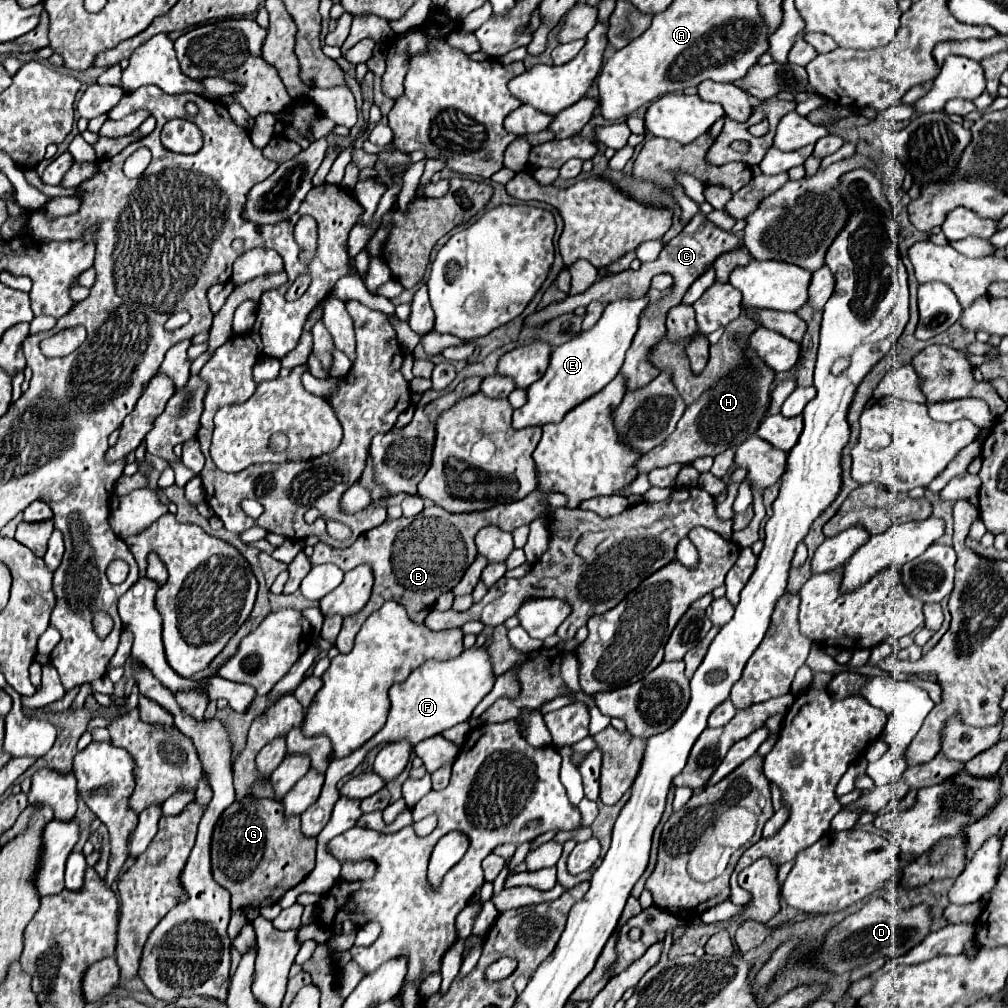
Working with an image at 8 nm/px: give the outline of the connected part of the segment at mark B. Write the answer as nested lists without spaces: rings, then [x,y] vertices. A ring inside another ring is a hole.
[[[539,488],[533,490],[525,500],[517,500],[513,504],[501,504],[497,508],[489,508],[485,512],[469,512],[469,514],[451,514],[443,510],[441,506],[429,506],[423,508],[419,516],[411,518],[399,518],[399,520],[385,520],[381,526],[361,534],[357,542],[349,548],[337,550],[331,548],[323,542],[315,544],[315,552],[311,556],[311,566],[315,562],[333,562],[341,570],[351,570],[359,564],[369,564],[373,574],[375,574],[375,584],[373,584],[373,594],[365,608],[357,612],[351,618],[343,620],[343,628],[337,636],[335,646],[339,648],[341,654],[351,652],[355,634],[363,626],[363,622],[383,606],[387,600],[395,600],[405,606],[409,618],[415,624],[423,624],[427,614],[433,610],[435,600],[443,594],[455,588],[469,568],[473,564],[475,556],[475,534],[485,528],[485,526],[497,526],[501,530],[513,532],[515,528],[523,524],[531,524],[537,518],[537,512],[541,508],[547,508],[547,500],[543,500],[547,492],[541,492]],[[461,538],[465,546],[461,546]]]

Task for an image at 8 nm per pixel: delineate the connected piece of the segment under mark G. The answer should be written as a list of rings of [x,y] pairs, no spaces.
[[[245,796],[245,800],[235,800],[231,808],[225,808],[221,820],[217,820],[217,828],[213,830],[211,838],[211,870],[213,878],[219,886],[227,888],[231,894],[231,910],[243,910],[247,906],[265,908],[279,902],[279,898],[289,890],[295,888],[315,866],[315,848],[317,840],[307,838],[301,832],[299,816],[285,818],[283,804],[277,800]]]

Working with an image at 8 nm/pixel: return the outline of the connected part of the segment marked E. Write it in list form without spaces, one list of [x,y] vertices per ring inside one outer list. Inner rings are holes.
[[[647,296],[633,302],[613,302],[605,308],[603,316],[593,328],[555,348],[551,352],[551,364],[547,372],[543,374],[543,378],[527,388],[527,402],[513,412],[513,428],[521,430],[527,426],[557,424],[571,408],[603,390],[623,366],[625,352],[631,346],[631,340],[639,328],[639,316],[647,304]]]

